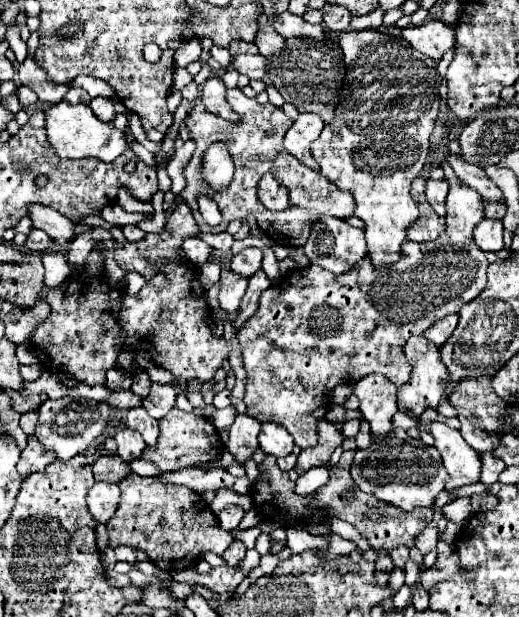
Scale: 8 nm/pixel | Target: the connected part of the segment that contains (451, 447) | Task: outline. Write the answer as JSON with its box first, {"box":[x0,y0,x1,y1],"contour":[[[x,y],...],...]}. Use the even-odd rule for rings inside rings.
{"box":[431,423,481,495],"contour":[[[431,423],[431,435],[435,437],[435,447],[439,449],[449,473],[449,481],[445,485],[449,495],[453,495],[457,487],[477,483],[481,475],[481,455],[465,445],[461,433],[443,423]]]}

